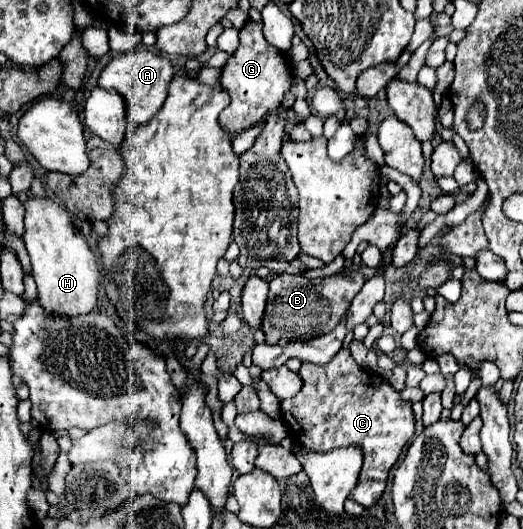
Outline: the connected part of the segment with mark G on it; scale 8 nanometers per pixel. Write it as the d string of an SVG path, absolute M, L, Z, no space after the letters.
M248 21L240 29L240 47L238 51L228 59L228 63L222 67L220 83L230 93L232 101L230 105L220 113L220 125L228 129L228 133L240 133L262 121L262 117L274 109L280 107L284 93L290 89L290 77L292 67L290 61L278 53L276 47L272 47L264 33L262 23Z

